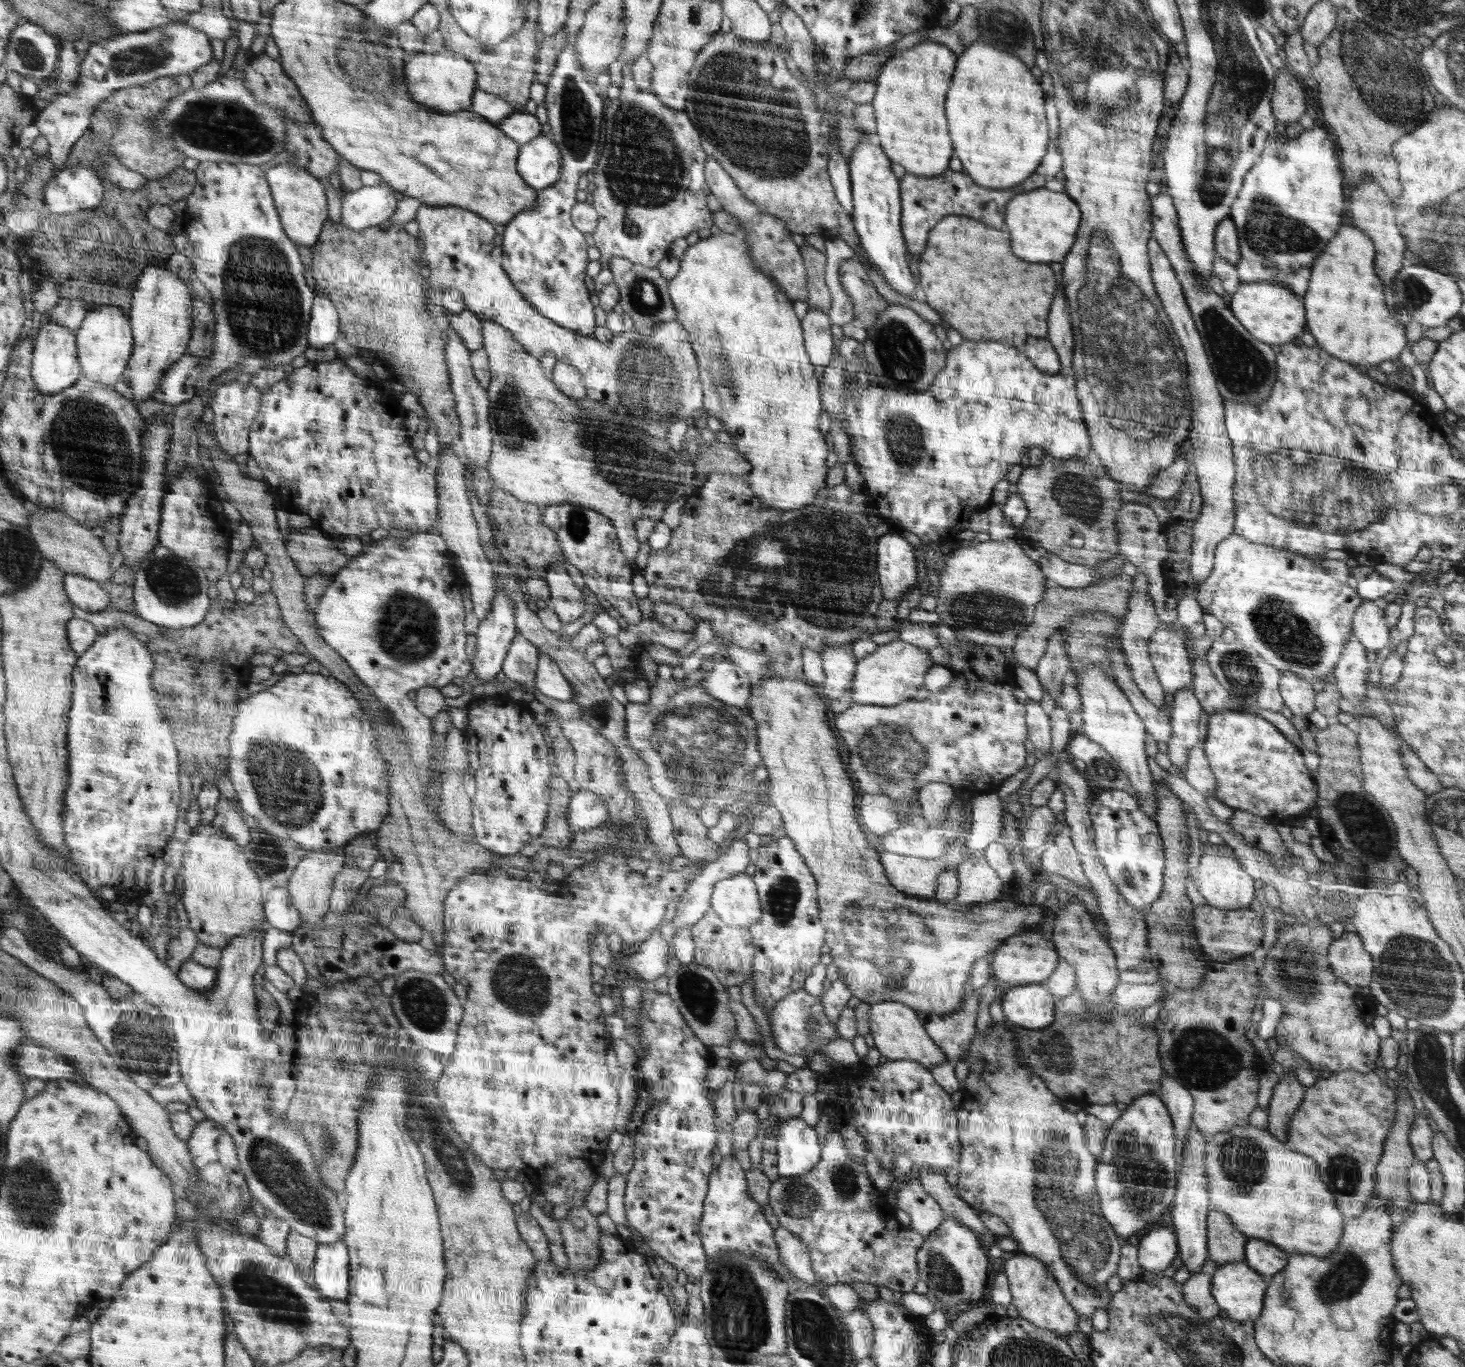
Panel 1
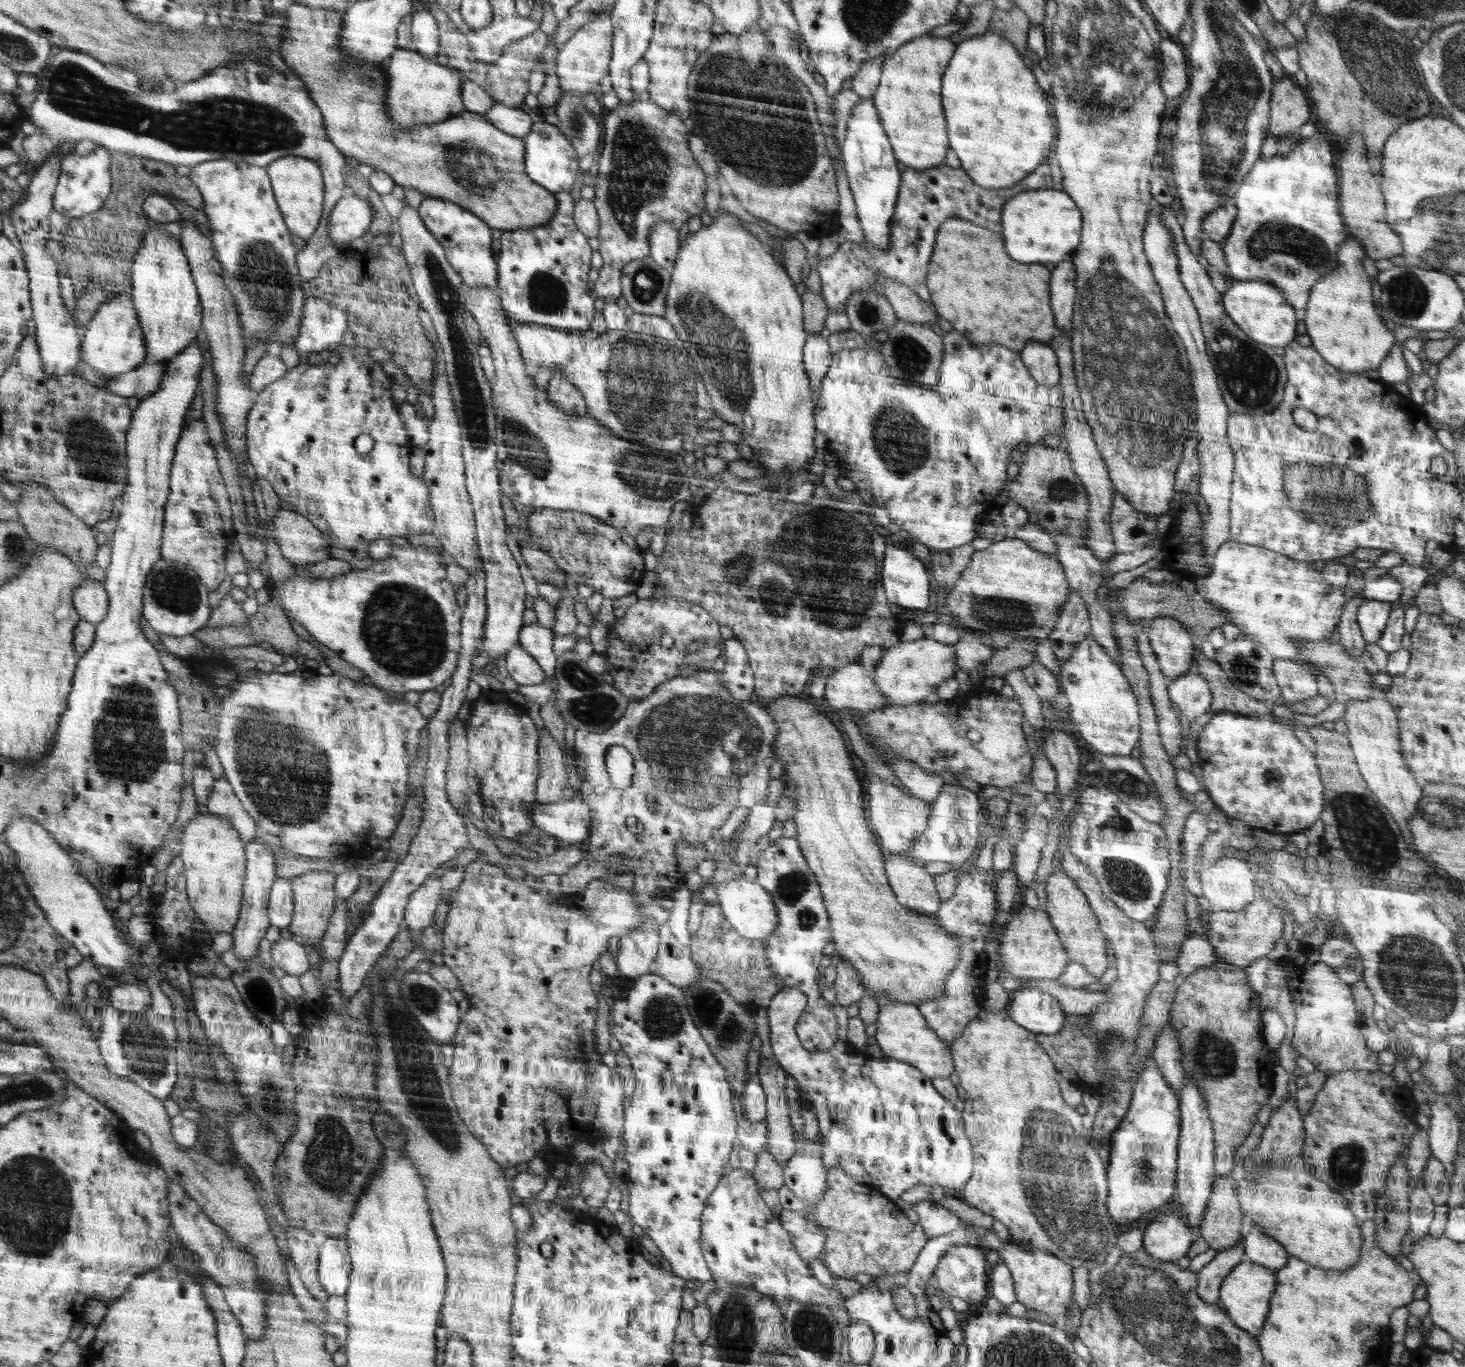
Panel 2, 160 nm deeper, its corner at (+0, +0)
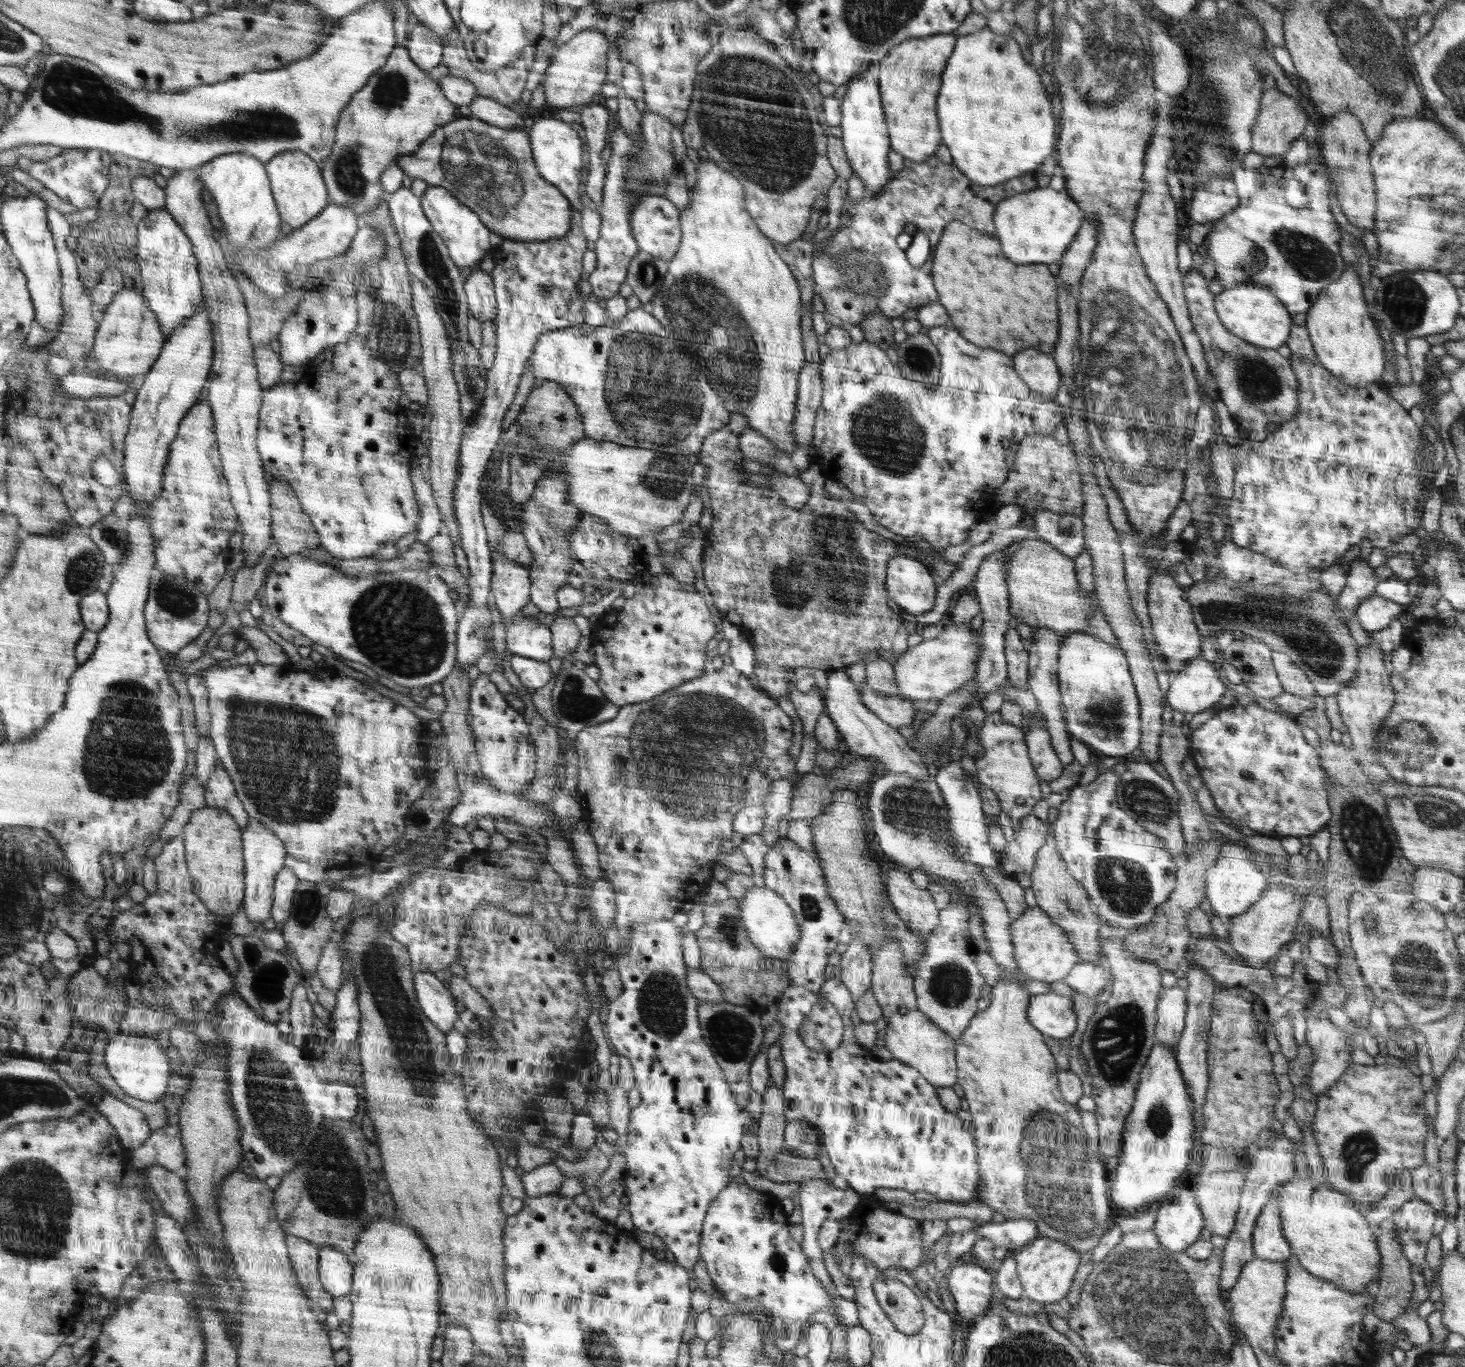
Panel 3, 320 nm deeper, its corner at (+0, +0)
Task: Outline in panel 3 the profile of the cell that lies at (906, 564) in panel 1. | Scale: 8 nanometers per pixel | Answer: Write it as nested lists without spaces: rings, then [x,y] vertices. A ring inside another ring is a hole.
[[[900,556],[888,564],[887,589],[894,605],[906,613],[921,615],[934,609],[934,580],[928,568],[912,558]]]

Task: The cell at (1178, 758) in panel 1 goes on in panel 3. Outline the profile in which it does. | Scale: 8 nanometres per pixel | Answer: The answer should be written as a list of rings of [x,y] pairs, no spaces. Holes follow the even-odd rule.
[[[1196,657],[1172,675],[1165,700],[1173,710],[1182,713],[1203,712],[1220,702],[1226,692],[1219,673],[1218,664]]]

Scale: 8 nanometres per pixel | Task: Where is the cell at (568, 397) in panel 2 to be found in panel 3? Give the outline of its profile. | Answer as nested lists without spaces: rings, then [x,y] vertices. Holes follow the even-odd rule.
[[[543,379],[534,386],[527,398],[527,403],[521,408],[516,423],[520,426],[518,435],[531,436],[539,440],[543,448],[551,446],[555,450],[566,450],[571,444],[586,436],[580,408],[563,385],[553,380]]]

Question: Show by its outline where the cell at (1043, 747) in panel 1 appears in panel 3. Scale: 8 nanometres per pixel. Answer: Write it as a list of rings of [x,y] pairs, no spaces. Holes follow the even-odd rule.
[[[1010,625],[1004,635],[1004,650],[1007,658],[1007,678],[1012,687],[1023,689],[1029,673],[1029,652],[1024,648],[1020,634]]]

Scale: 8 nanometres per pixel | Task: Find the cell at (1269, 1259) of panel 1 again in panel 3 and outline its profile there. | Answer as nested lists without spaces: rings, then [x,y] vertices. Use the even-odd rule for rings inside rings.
[[[1274,1190],[1271,1199],[1264,1205],[1262,1212],[1256,1219],[1256,1224],[1252,1234],[1252,1248],[1254,1257],[1270,1262],[1284,1262],[1288,1261],[1292,1256],[1292,1250],[1288,1246],[1288,1241],[1284,1240],[1283,1228],[1281,1225],[1281,1210],[1277,1203],[1277,1198],[1274,1197]]]

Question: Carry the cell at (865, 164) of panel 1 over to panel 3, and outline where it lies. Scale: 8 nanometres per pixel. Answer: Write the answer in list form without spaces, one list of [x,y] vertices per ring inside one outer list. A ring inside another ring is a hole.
[[[867,69],[858,73],[848,83],[845,95],[841,98],[841,123],[838,127],[842,138],[843,149],[848,155],[855,174],[866,186],[866,197],[879,195],[892,176],[888,174],[888,152],[890,152],[890,132],[886,132],[885,114],[882,112],[882,101],[879,82]]]

